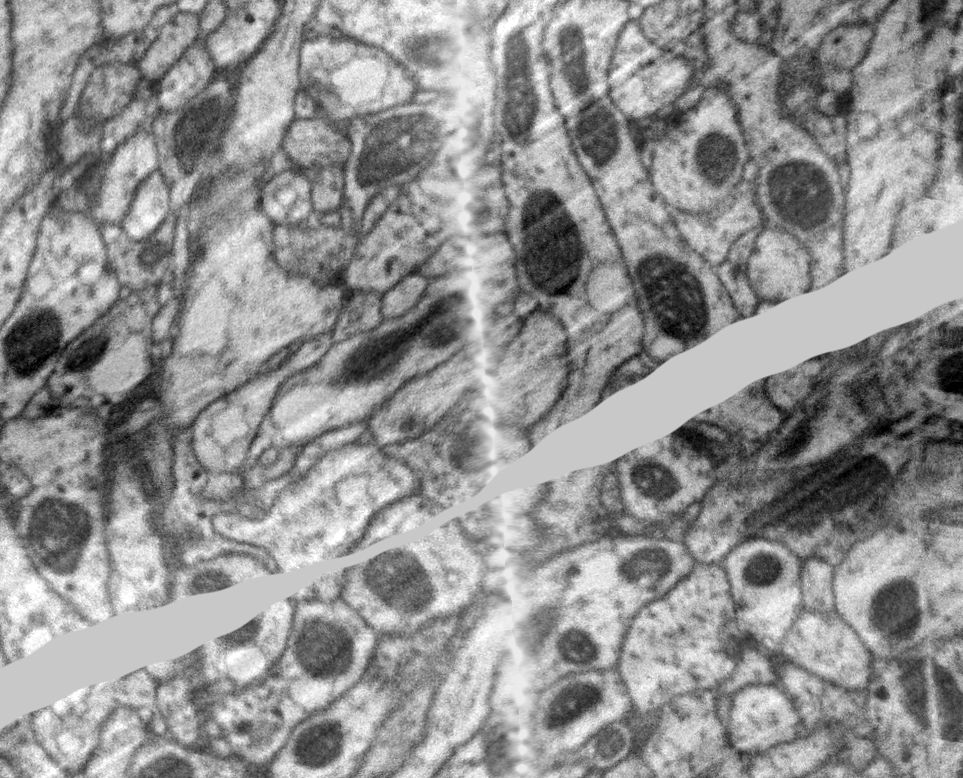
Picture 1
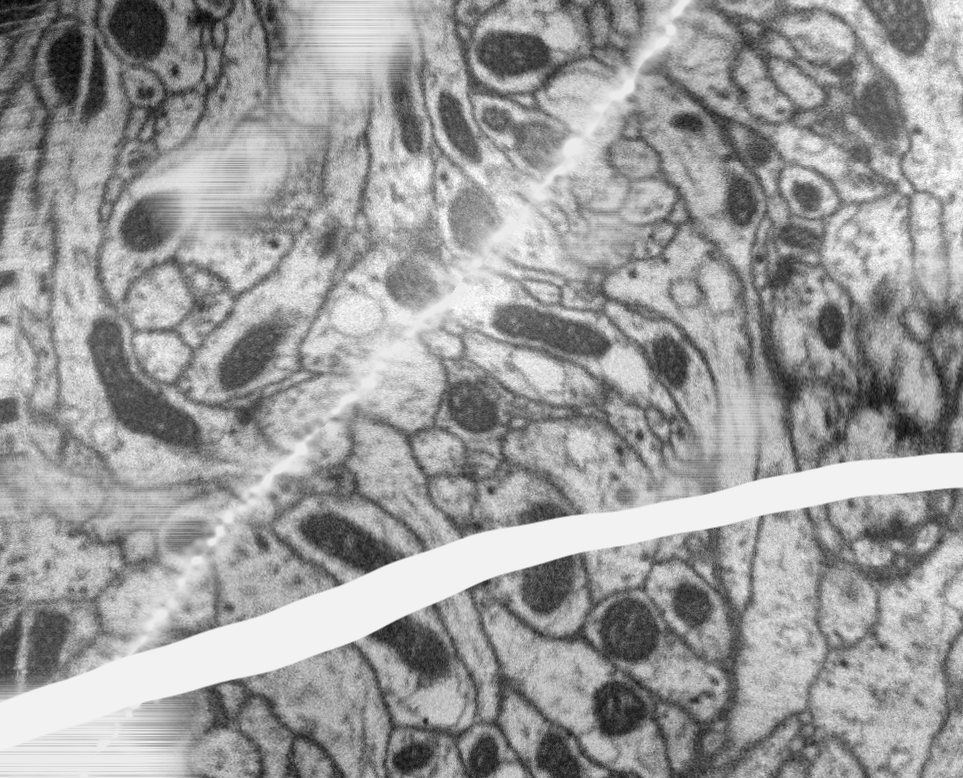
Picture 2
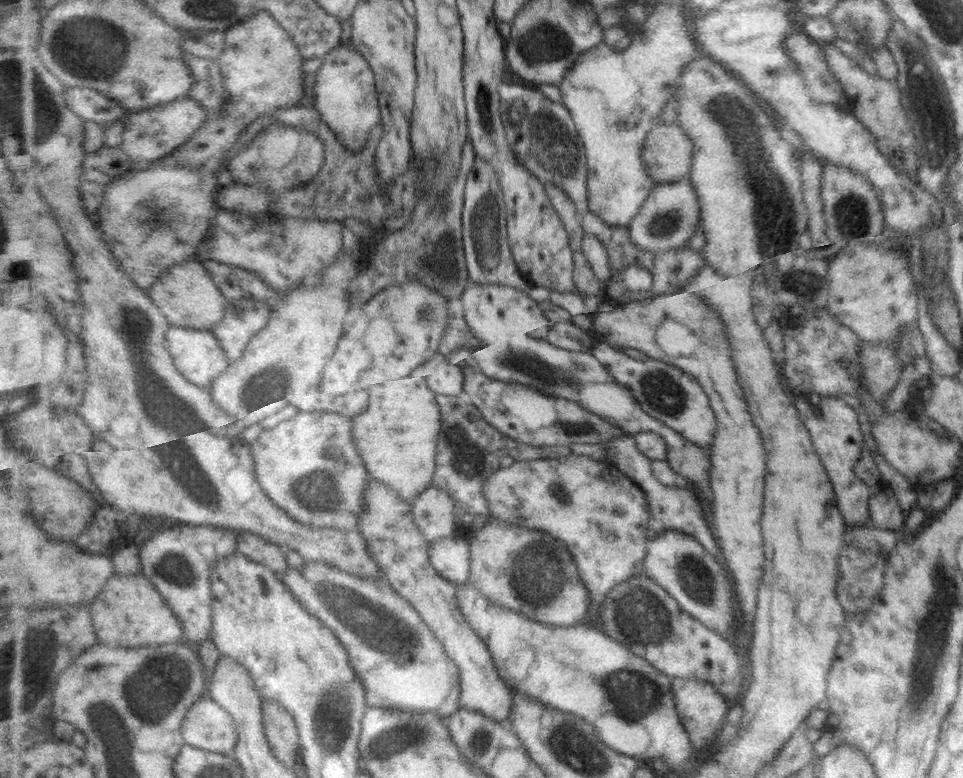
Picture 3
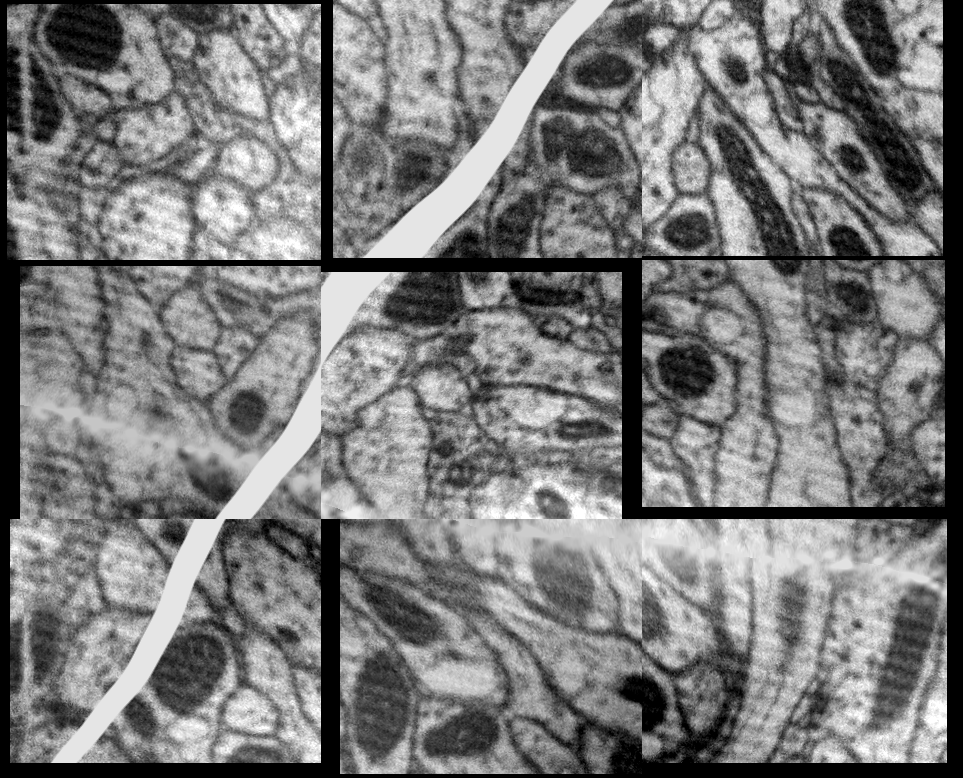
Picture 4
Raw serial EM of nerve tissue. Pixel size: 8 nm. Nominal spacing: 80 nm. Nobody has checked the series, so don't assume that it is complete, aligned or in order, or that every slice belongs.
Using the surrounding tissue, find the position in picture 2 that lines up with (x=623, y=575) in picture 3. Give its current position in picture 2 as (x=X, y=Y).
(x=621, y=591)

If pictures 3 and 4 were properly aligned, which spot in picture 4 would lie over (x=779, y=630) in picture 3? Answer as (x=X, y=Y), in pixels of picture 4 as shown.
(x=769, y=613)

